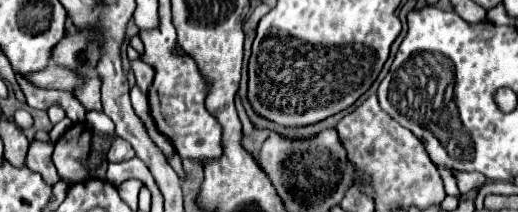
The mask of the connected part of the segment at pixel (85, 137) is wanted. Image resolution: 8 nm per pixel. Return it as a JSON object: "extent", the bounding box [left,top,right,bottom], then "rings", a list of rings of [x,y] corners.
{"extent":[52,122,92,182],"rings":[[[78,122],[56,142],[52,162],[62,178],[72,182],[86,180],[82,160],[86,158],[90,148],[90,134],[92,130],[84,122]]]}

